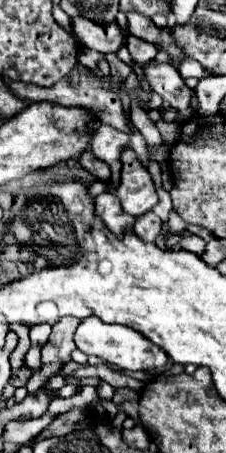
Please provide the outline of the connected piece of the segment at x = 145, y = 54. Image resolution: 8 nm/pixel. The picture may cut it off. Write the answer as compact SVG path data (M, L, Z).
M129 35L129 39L127 39L127 49L129 49L133 61L139 63L139 65L145 65L145 63L153 61L155 55L157 55L157 47L155 45L145 43L143 39L133 37L133 35Z

